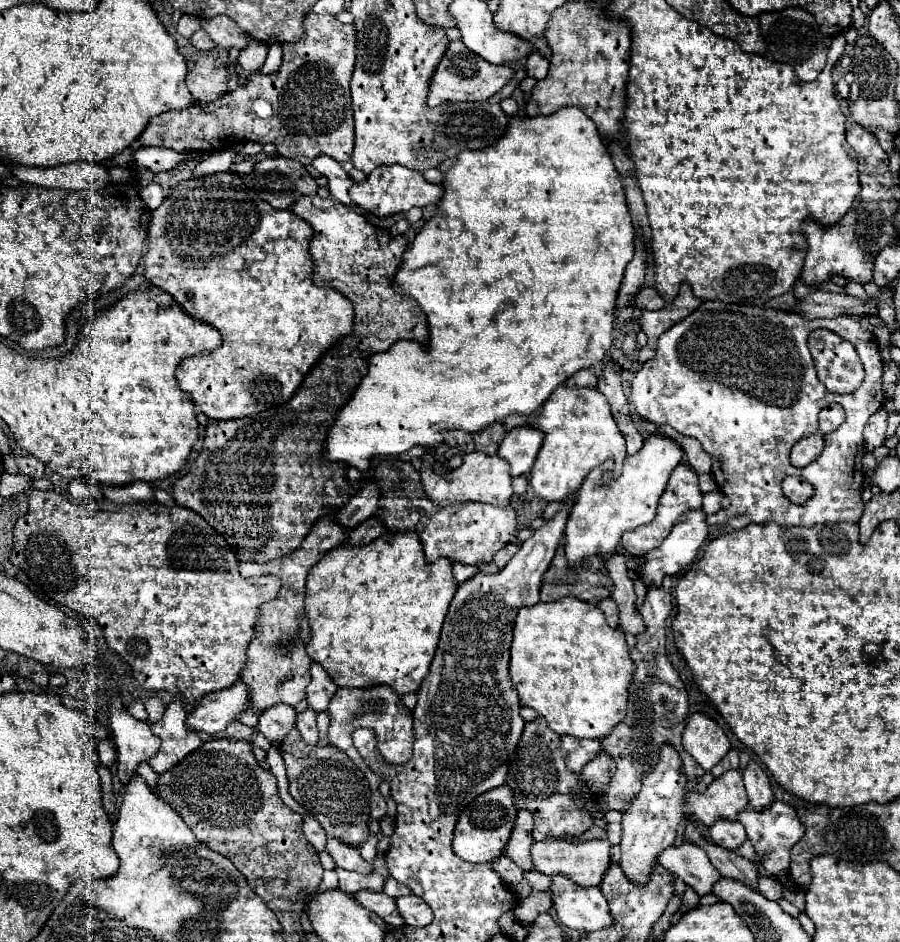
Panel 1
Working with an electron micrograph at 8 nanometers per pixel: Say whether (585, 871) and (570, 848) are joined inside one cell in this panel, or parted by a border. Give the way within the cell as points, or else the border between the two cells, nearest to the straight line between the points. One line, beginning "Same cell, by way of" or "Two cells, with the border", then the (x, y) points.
Same cell, by way of (572, 863)

